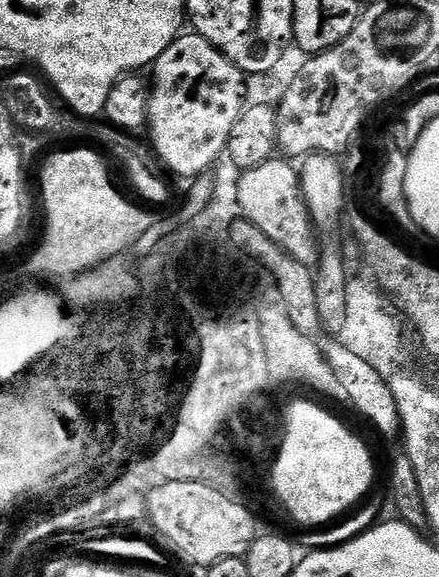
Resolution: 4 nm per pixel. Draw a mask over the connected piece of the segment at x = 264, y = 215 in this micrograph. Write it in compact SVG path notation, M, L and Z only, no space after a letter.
M283 157L266 159L261 165L242 172L240 183L237 185L237 201L242 211L242 218L256 227L265 237L275 243L288 256L297 257L306 265L315 265L320 262L321 250L319 251L319 239L315 236L317 227L311 220L307 211L306 201L300 191L300 172L296 164Z

